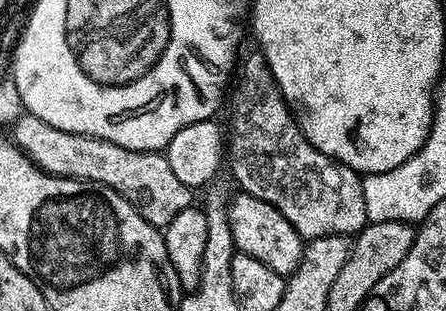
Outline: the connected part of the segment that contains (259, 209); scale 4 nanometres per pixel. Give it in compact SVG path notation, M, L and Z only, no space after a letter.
M237 191L232 194L228 211L236 252L251 255L251 259L259 259L259 263L271 267L271 271L286 279L294 273L305 254L306 242L295 231L295 227L283 219L279 210L271 207L271 203L263 203L263 199L255 195Z

